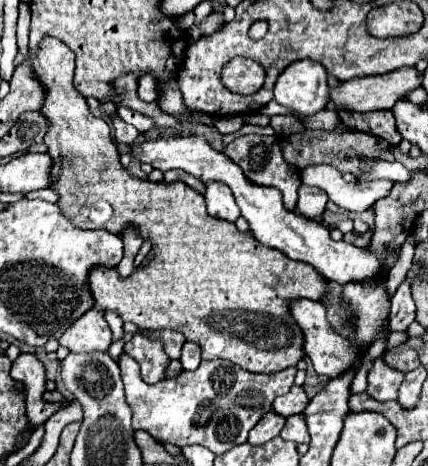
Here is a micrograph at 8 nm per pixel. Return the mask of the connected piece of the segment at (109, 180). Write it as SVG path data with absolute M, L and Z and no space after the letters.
M43 38L41 46L39 46L39 54L31 60L39 80L43 82L43 86L47 86L47 96L45 96L45 106L41 108L43 116L47 116L51 120L51 128L49 128L49 134L45 136L45 142L47 142L47 154L51 156L53 160L53 166L51 166L51 190L55 190L59 194L59 208L61 208L61 214L73 222L75 226L87 226L87 228L105 228L109 230L111 234L117 234L117 236L123 236L127 226L133 224L133 228L139 232L139 236L145 240L151 240L151 252L153 252L153 258L147 262L147 266L135 266L133 274L127 276L127 278L121 278L117 268L105 268L105 266L95 266L91 268L89 276L87 276L87 282L89 282L89 290L91 290L91 296L95 300L95 308L97 310L103 310L103 312L117 312L121 316L123 322L133 322L137 324L141 330L151 330L151 328L169 328L169 330L175 330L175 332L181 332L185 336L185 340L191 340L191 342L197 342L203 350L203 360L215 360L215 358L225 358L225 360L231 360L233 364L239 364L241 368L247 368L249 372L265 372L265 374L271 374L271 372L277 372L277 370L285 370L285 368L291 368L295 366L301 358L303 358L303 336L301 336L301 348L299 348L299 328L295 328L295 322L291 320L291 314L287 310L287 300L291 298L311 298L311 300L321 300L321 296L325 294L325 280L317 276L315 268L311 268L309 264L303 264L303 262L295 262L291 258L287 258L283 252L275 250L275 248L267 248L263 244L259 244L259 240L255 240L249 232L239 232L235 228L233 222L227 222L227 220L221 220L221 218L213 218L207 214L207 204L205 204L205 198L195 192L193 188L189 188L187 184L183 182L151 182L151 180L141 180L137 176L133 176L123 164L121 164L121 158L119 158L119 150L111 138L111 132L109 132L109 124L99 118L99 116L93 116L85 98L81 94L75 92L73 88L73 68L75 68L75 54L61 42L61 40L55 40L55 38Z

